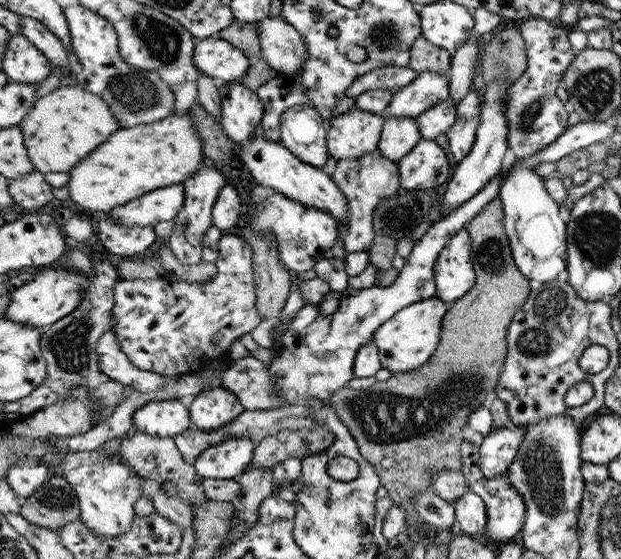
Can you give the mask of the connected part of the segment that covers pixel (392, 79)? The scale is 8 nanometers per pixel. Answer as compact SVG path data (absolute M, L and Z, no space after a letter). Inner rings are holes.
M408 66L375 68L361 76L350 88L347 88L345 96L358 97L365 91L379 88L389 89L395 94L415 80L417 75L418 73Z

